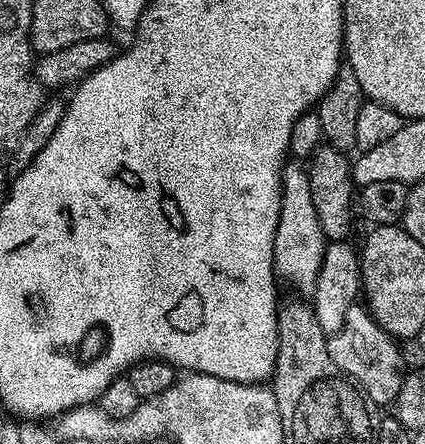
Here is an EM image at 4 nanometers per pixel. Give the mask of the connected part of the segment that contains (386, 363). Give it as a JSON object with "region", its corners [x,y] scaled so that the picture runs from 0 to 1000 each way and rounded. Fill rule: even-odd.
{"region":[[[854,685],[821,694],[809,734],[769,766],[769,791],[774,802],[784,802],[784,820],[793,820],[793,829],[802,829],[819,851],[842,860],[845,872],[864,885],[864,899],[894,919],[918,917],[944,883],[953,831],[939,779],[941,773],[885,725],[873,700]]]}

